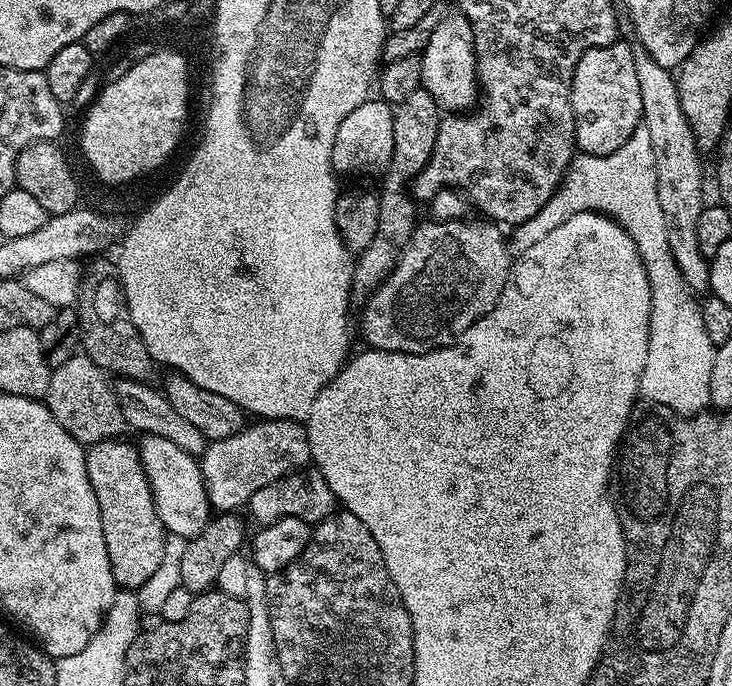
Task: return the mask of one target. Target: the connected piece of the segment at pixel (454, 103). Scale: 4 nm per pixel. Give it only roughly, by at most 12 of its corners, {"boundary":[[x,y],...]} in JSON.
{"boundary":[[459,10],[419,55],[420,87],[444,114],[475,109],[474,34]]}

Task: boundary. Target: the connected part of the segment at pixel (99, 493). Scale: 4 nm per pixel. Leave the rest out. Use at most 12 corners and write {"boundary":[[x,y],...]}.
{"boundary":[[139,447],[84,457],[121,589],[161,565],[168,537]]}

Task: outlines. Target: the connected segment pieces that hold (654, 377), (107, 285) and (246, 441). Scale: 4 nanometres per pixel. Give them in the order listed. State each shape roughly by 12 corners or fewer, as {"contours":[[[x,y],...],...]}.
{"contours":[[[650,130],[577,151],[510,232],[530,250],[579,212],[617,220],[650,282],[640,396],[694,416],[716,345],[666,235]],[[93,259],[80,282],[79,347],[105,373],[154,369],[125,318],[117,265]],[[260,418],[199,457],[208,503],[309,467],[301,421]]]}

